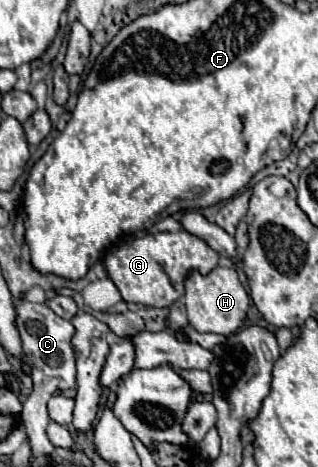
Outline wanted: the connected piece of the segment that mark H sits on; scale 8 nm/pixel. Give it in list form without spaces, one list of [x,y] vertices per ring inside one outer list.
[[[217,266],[207,276],[193,274],[185,282],[185,306],[187,306],[187,318],[191,328],[197,332],[213,332],[213,334],[235,334],[247,318],[249,308],[249,296],[245,288],[241,286],[237,272],[233,268]]]

